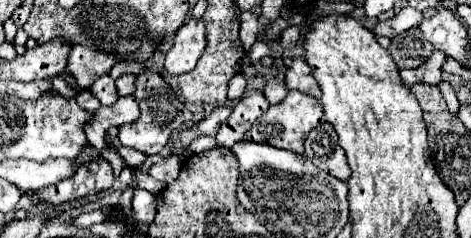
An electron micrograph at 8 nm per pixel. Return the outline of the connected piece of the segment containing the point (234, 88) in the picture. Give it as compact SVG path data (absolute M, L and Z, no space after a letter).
M236 74L236 78L230 80L228 84L228 98L230 100L240 100L246 92L246 78L242 74Z

